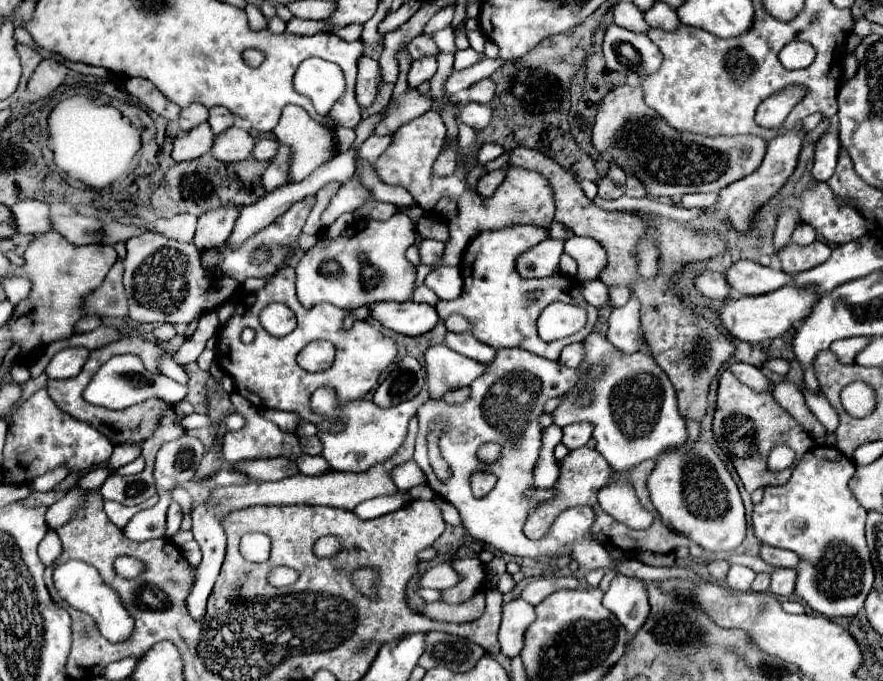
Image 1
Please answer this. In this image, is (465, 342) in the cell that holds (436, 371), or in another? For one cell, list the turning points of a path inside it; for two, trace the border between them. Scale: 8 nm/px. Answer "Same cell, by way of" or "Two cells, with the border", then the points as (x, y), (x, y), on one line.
Two cells, with the border (444, 343), (451, 350), (467, 356), (471, 360), (487, 365)

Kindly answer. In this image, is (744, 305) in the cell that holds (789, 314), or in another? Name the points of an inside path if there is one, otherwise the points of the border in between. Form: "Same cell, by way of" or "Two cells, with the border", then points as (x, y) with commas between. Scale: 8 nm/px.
Same cell, by way of (767, 311)

